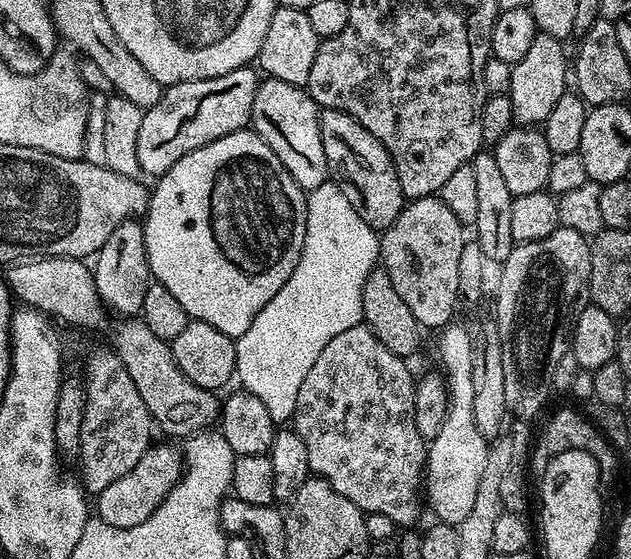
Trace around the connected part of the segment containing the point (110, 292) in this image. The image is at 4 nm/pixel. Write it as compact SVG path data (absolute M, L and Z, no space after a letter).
M129 220L118 224L114 232L102 244L100 251L94 256L94 273L96 291L100 301L116 316L136 316L143 311L146 300L146 288L153 281L152 269L146 256L146 240L144 227L139 221Z

